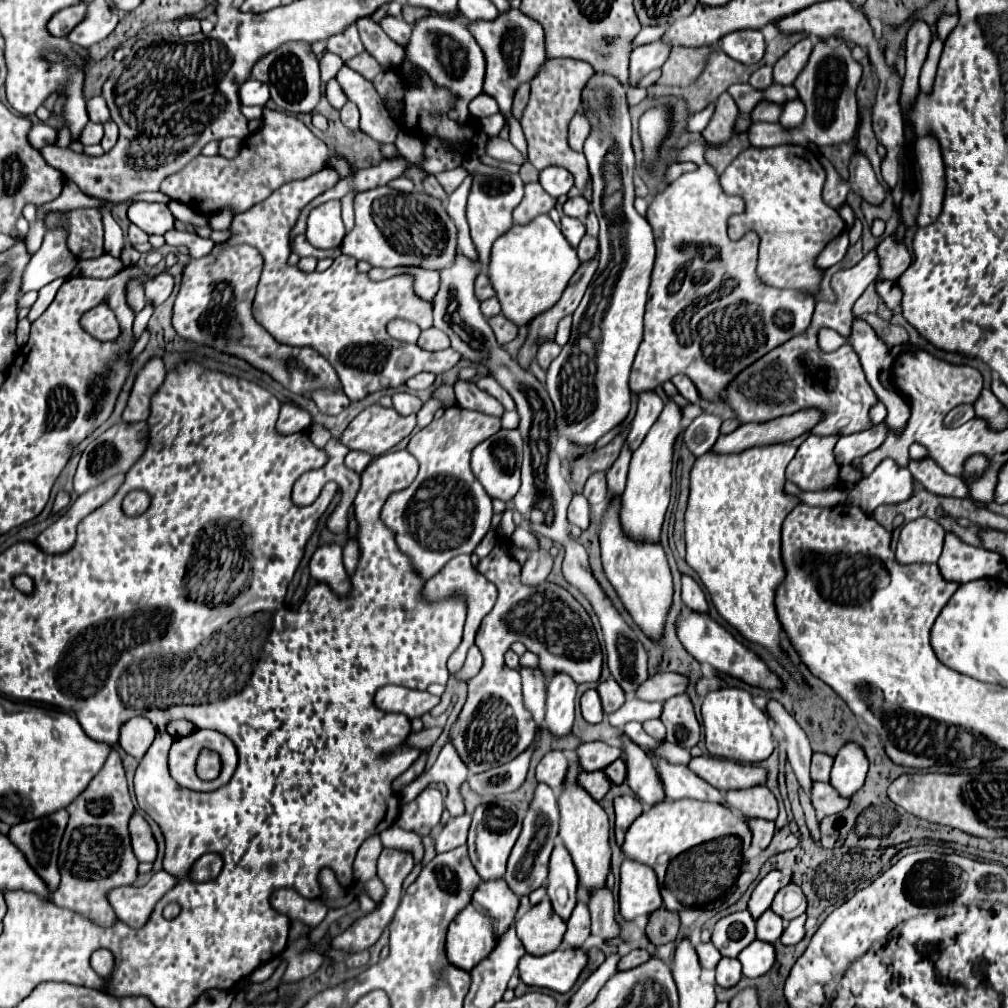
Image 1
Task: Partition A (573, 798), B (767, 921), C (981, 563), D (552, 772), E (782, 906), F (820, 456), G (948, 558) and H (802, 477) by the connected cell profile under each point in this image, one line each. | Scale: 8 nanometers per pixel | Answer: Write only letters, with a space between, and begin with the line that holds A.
A
B
C G
D
E
F H

